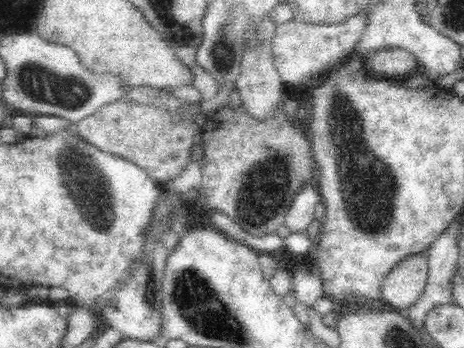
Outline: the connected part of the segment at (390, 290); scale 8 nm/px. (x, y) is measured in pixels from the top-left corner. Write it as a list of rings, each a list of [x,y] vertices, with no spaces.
[[[416,254],[406,258],[394,270],[390,270],[381,282],[381,300],[405,313],[424,294],[428,272],[428,259],[425,255]]]

